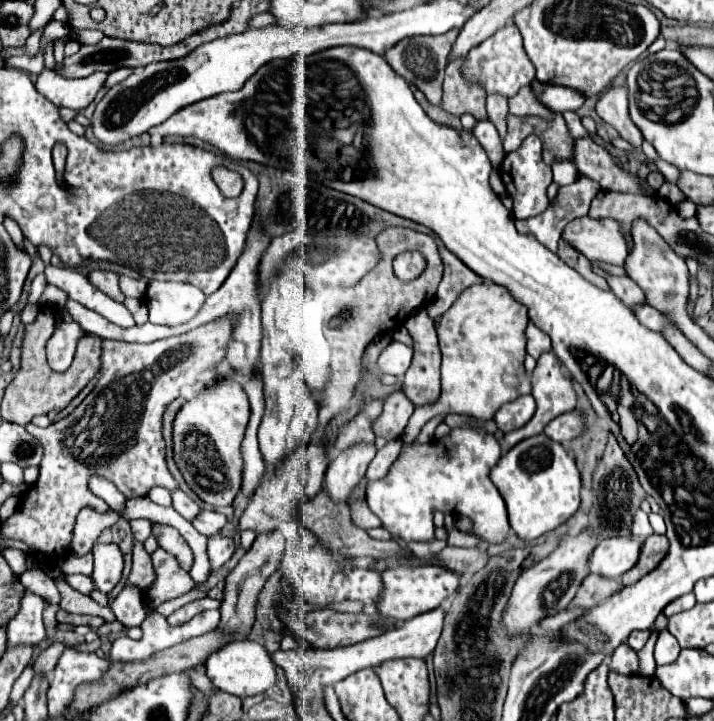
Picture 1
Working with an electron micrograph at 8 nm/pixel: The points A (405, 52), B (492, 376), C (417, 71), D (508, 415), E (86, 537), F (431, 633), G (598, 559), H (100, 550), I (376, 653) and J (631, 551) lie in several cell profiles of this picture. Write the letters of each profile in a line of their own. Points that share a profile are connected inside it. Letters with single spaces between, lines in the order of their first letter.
A C
B
D
E
F I
G J
H

